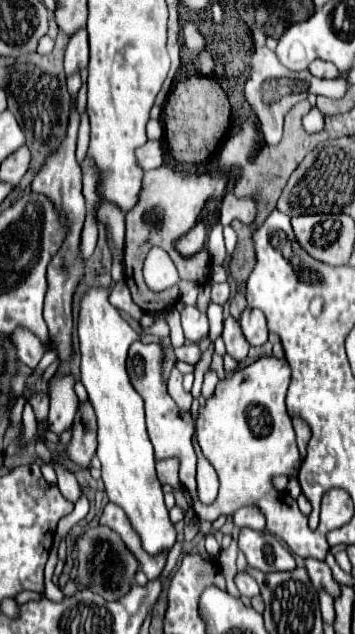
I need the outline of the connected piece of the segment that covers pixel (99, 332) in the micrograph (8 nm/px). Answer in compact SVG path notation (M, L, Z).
M113 284L108 289L92 288L80 302L80 320L78 320L78 338L80 338L80 356L82 356L80 380L86 386L90 404L98 418L98 458L102 462L102 480L106 486L106 494L108 494L110 502L118 504L128 514L132 528L140 534L142 546L146 548L146 552L158 554L162 550L172 548L172 544L176 542L176 530L168 518L168 508L164 506L162 488L160 488L160 482L158 482L156 470L154 470L154 450L148 440L146 424L144 424L144 400L132 388L128 372L126 372L128 348L140 336L122 320L120 312L108 302L108 294L112 288Z

